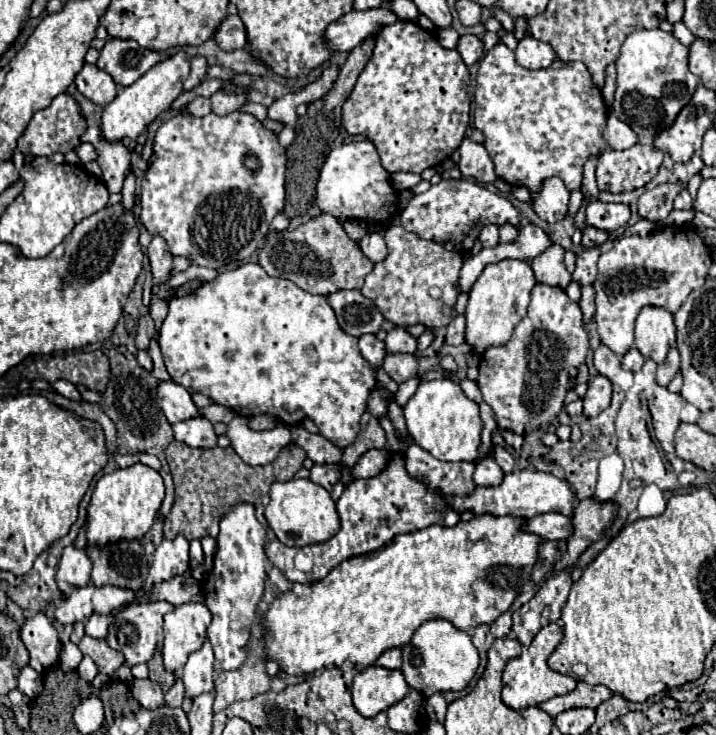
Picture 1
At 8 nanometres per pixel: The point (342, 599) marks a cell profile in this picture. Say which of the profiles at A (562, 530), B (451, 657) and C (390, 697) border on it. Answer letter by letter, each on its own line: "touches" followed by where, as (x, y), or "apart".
A: touches (529, 532)
B: touches (434, 619)
C: touches (366, 667)

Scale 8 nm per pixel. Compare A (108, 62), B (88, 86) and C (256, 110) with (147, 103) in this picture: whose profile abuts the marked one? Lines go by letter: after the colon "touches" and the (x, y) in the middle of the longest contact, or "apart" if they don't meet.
A: touches (146, 71)
B: touches (112, 99)
C: apart

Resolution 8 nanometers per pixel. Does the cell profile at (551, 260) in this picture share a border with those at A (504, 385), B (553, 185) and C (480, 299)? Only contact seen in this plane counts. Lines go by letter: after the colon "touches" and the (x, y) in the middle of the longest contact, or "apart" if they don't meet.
A: touches (551, 286)
B: apart
C: touches (533, 272)

